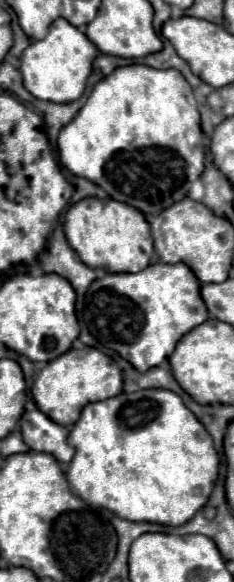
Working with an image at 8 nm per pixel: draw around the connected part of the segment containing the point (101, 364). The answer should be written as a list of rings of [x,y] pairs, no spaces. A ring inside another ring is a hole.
[[[96,348],[68,350],[60,358],[48,362],[38,374],[32,386],[32,396],[36,406],[48,414],[56,424],[72,426],[76,418],[80,418],[80,410],[88,402],[98,402],[112,398],[122,392],[122,370],[120,366],[106,354]]]

